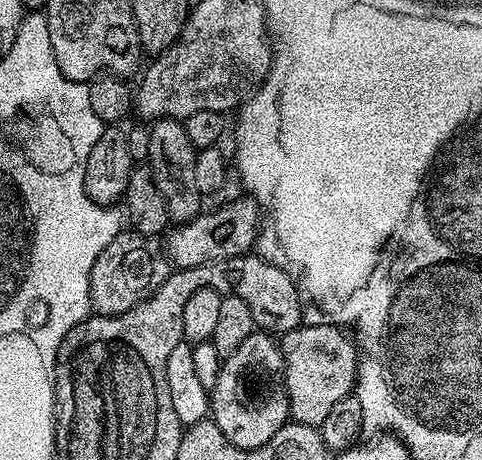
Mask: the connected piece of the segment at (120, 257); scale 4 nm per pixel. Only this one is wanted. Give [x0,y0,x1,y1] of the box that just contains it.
[91,229,173,315]

